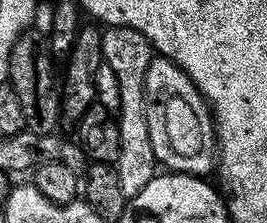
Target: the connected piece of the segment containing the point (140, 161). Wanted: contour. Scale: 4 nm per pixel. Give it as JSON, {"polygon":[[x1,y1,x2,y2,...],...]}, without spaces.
{"polygon":[[106,26,101,33,101,48,103,49,104,66,109,67,111,73,115,73,115,81,119,81,119,89,121,90,121,110,119,112,121,144,119,145,119,157,115,164,115,170,126,200,130,200,159,171,143,106,145,101,143,81,147,77,147,65,153,60,155,52,147,41,147,37,143,37,143,33,130,27]]}

